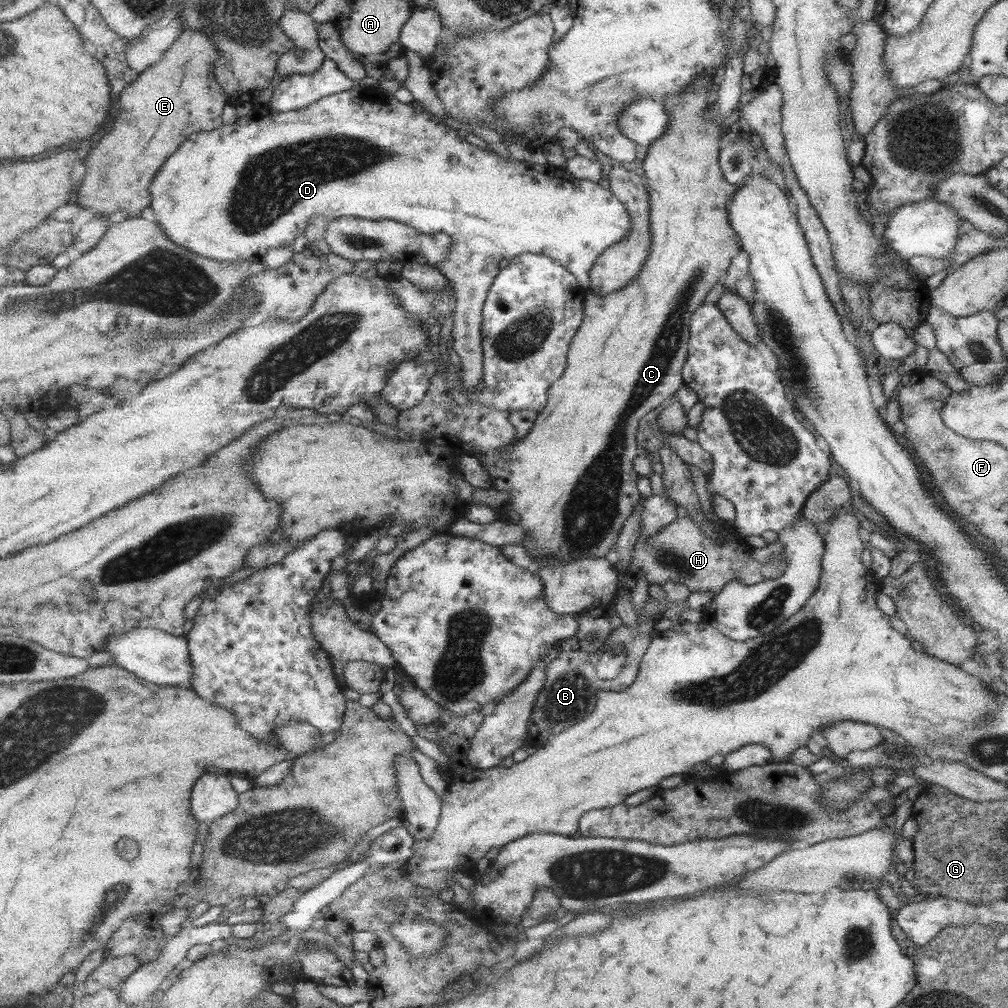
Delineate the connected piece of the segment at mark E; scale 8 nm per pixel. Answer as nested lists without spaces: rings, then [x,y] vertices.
[[[199,30],[183,32],[163,60],[145,70],[121,96],[121,112],[111,132],[87,158],[87,174],[79,188],[78,206],[92,209],[95,218],[139,217],[151,206],[151,185],[169,154],[175,154],[193,132],[223,126],[223,108],[231,101],[215,80],[215,62],[221,58],[215,42]]]

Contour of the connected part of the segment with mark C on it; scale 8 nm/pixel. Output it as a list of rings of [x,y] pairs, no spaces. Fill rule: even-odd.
[[[700,74],[694,84],[690,86],[683,94],[678,96],[670,96],[665,100],[668,111],[670,112],[670,126],[666,130],[666,134],[657,142],[654,142],[645,150],[643,168],[644,176],[647,178],[648,194],[650,196],[650,223],[652,232],[652,243],[649,258],[643,265],[643,270],[631,281],[627,286],[615,292],[606,295],[596,295],[589,292],[586,296],[586,313],[579,327],[578,333],[574,336],[574,340],[570,344],[570,353],[568,356],[568,367],[563,376],[555,381],[550,388],[550,397],[548,404],[543,413],[538,415],[535,425],[531,433],[523,440],[510,444],[510,447],[502,447],[501,449],[491,449],[486,453],[482,460],[482,465],[491,476],[493,488],[501,492],[507,492],[511,495],[509,501],[502,506],[501,520],[508,523],[519,523],[521,528],[525,530],[525,539],[523,545],[536,560],[539,561],[572,561],[582,558],[601,558],[614,557],[615,546],[618,543],[621,532],[627,522],[629,516],[633,514],[633,508],[639,504],[641,500],[641,492],[637,490],[637,478],[639,474],[635,471],[634,462],[639,457],[639,444],[637,444],[637,434],[639,434],[639,422],[641,418],[645,418],[651,410],[655,410],[657,406],[661,406],[665,400],[673,400],[678,394],[678,390],[686,384],[682,372],[686,364],[690,350],[690,324],[694,312],[703,303],[705,294],[711,290],[711,287],[718,282],[719,278],[724,275],[731,258],[739,254],[741,246],[739,246],[738,236],[731,228],[731,222],[728,218],[728,204],[731,202],[731,197],[738,190],[740,185],[732,185],[724,178],[721,168],[718,166],[718,145],[719,145],[719,124],[721,122],[707,122],[702,114],[706,111],[710,103],[710,92],[714,88],[714,74]],[[508,450],[509,460],[503,462],[499,460],[502,452]]]

